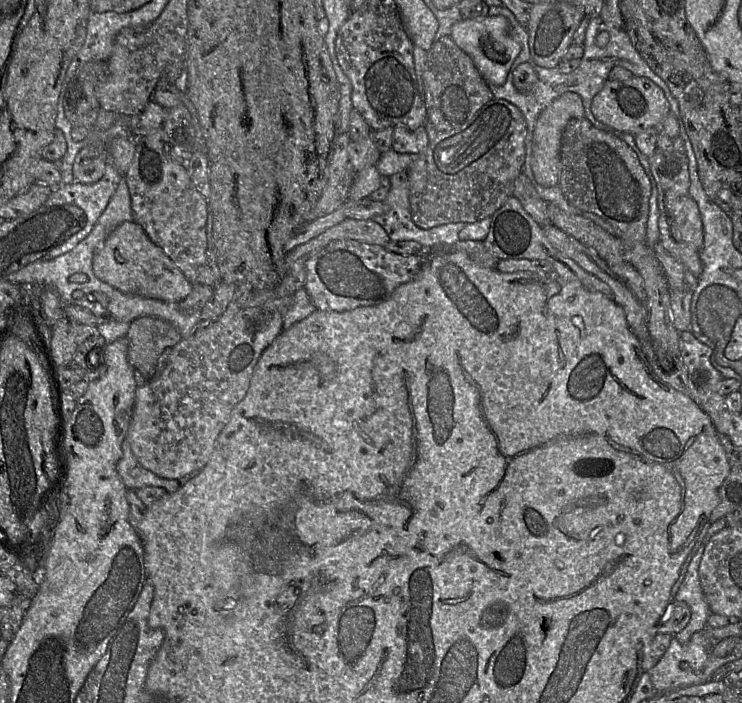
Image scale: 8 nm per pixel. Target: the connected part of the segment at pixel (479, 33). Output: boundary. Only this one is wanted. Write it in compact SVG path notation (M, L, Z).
M504 16L462 19L452 26L450 38L471 58L485 81L495 86L505 84L509 70L520 54L518 37L514 35L509 20Z

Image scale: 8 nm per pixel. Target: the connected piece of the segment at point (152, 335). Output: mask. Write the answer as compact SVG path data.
M145 316L130 324L126 339L127 360L134 369L134 378L138 387L154 377L161 354L177 345L182 336L169 322Z

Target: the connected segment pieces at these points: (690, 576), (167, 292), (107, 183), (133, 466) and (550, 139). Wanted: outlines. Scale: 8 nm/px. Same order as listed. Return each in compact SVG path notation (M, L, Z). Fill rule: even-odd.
M726 517L709 523L706 534L699 544L699 549L691 559L685 578L673 598L685 602L691 611L690 621L687 626L673 636L680 644L687 644L694 633L707 627L707 618L710 616L711 611L700 584L698 569L706 545L716 533L726 526Z
M123 222L106 238L92 260L94 275L125 294L135 294L165 302L179 303L192 291L193 285L163 250L155 245L135 222Z
M110 158L102 178L93 184L72 182L55 187L45 201L45 206L70 204L80 208L91 230L106 209L116 191L122 176L118 173Z
M126 437L122 442L122 452L122 457L118 461L116 469L127 489L137 490L142 487L156 486L173 493L199 472L194 471L180 479L162 478L144 468L138 462Z
M572 92L562 94L539 115L533 131L531 165L534 179L541 186L548 188L559 184L562 171L560 149L563 131L571 119L585 118L584 115L581 97Z

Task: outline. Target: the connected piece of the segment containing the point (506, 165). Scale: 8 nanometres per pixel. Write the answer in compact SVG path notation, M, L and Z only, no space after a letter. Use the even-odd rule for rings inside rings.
M502 99L490 101L460 128L436 132L424 151L412 155L406 170L413 222L429 229L449 223L475 223L491 217L513 196L514 182L523 172L526 134L521 111Z

